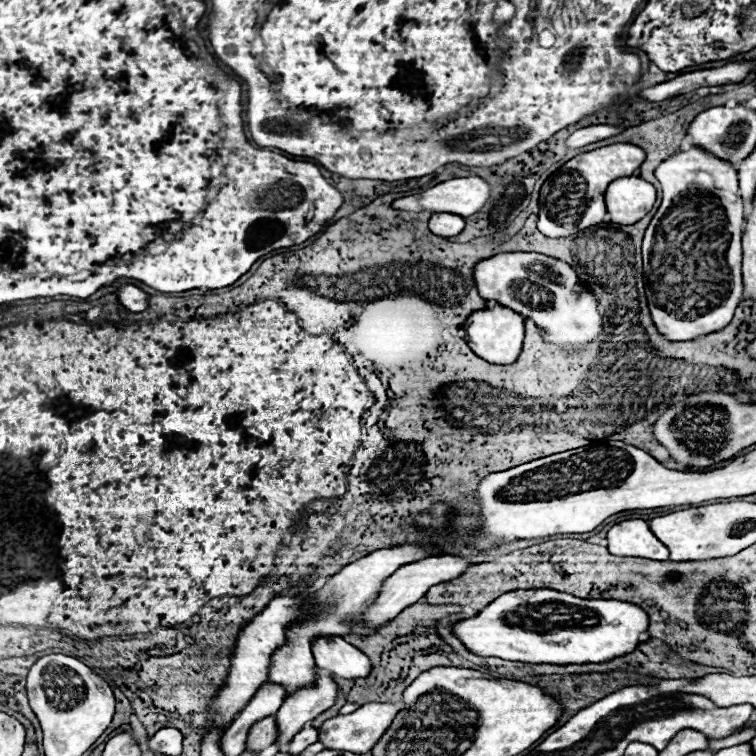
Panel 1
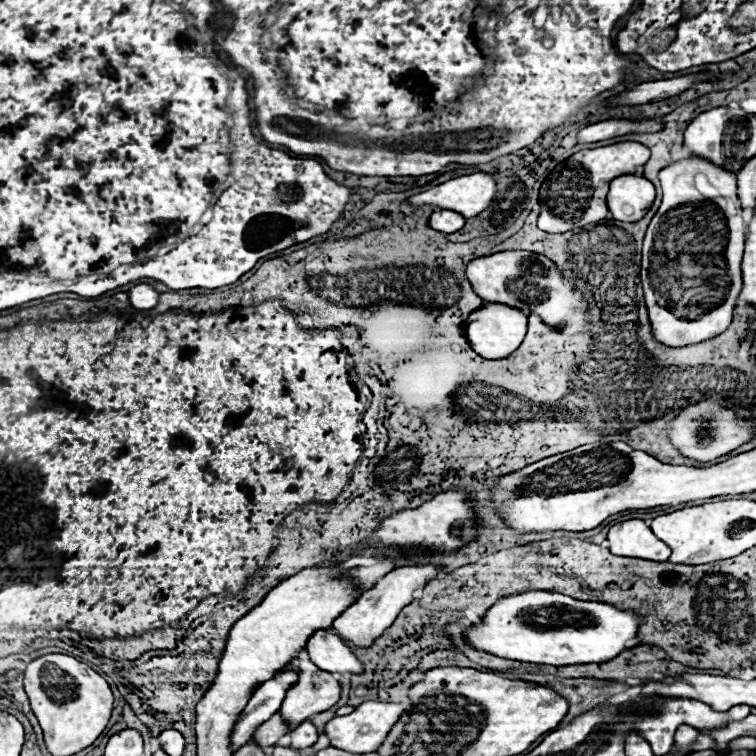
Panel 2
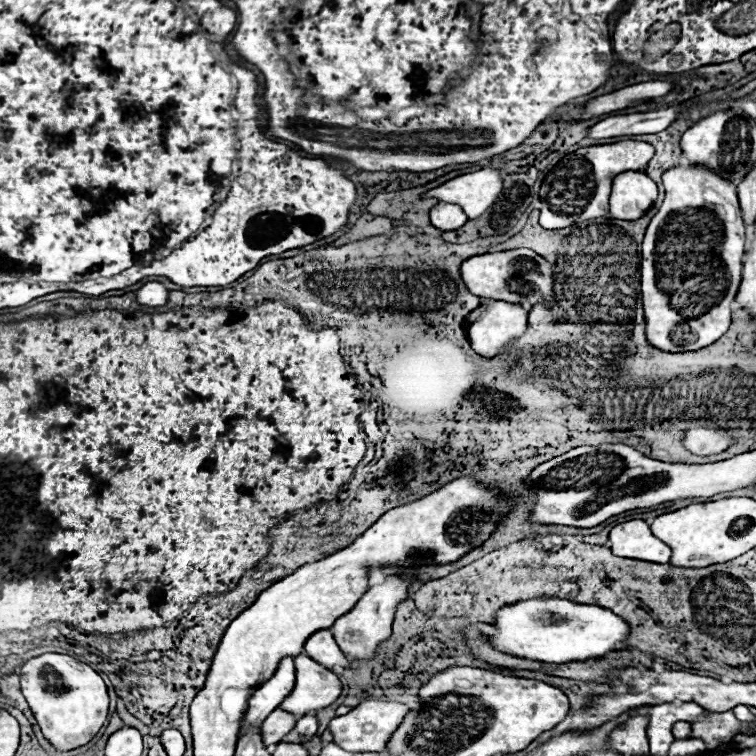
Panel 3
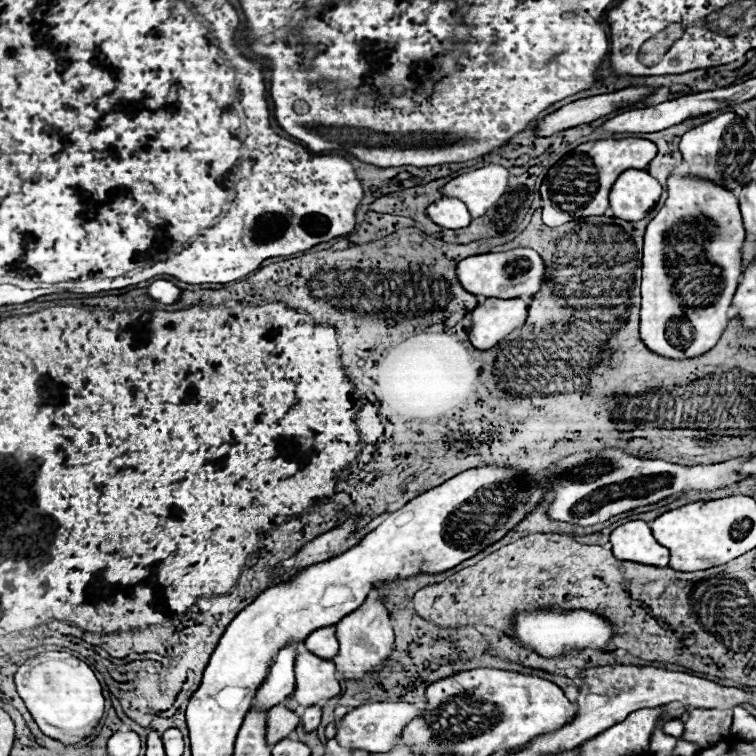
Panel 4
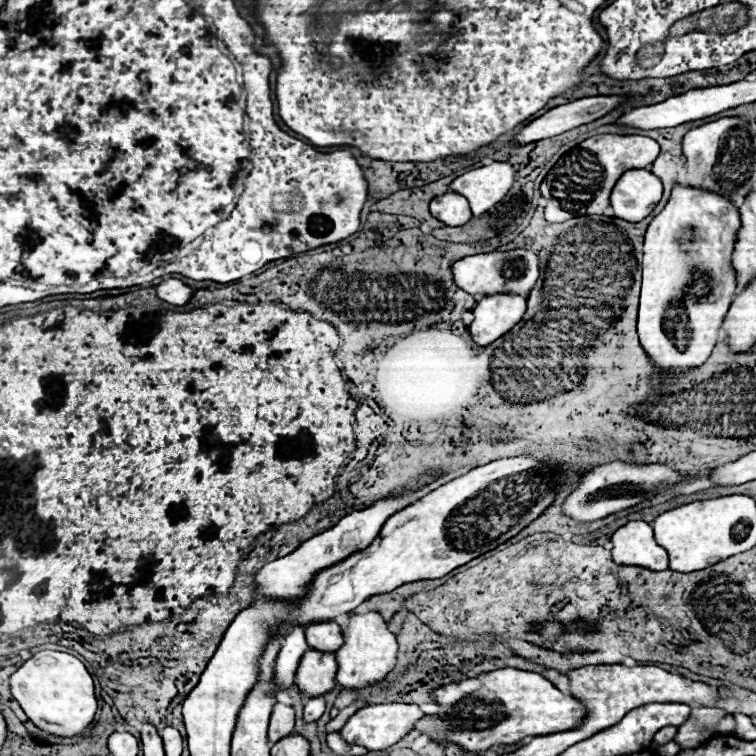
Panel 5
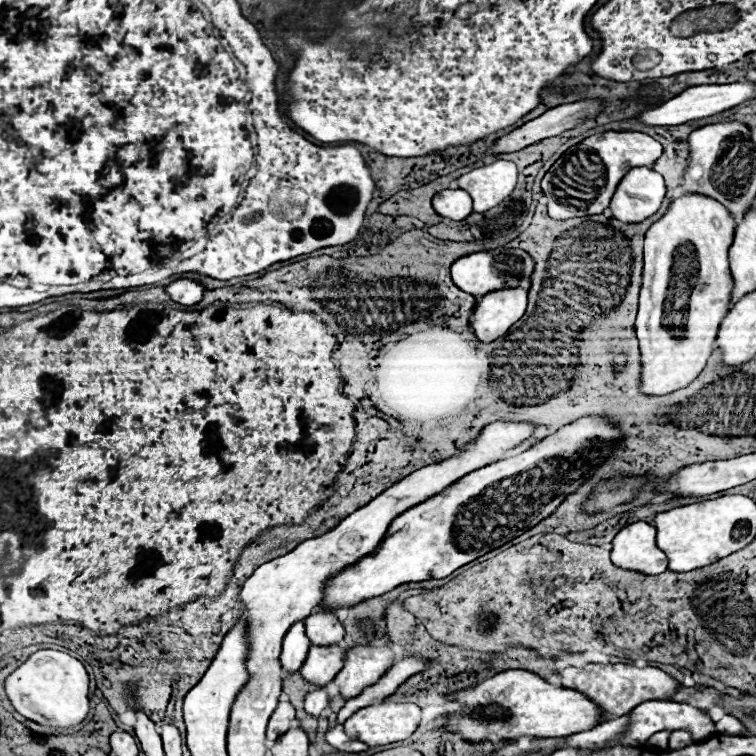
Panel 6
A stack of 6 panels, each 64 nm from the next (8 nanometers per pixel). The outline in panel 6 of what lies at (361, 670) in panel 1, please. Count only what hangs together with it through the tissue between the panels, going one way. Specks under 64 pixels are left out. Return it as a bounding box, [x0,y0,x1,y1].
[306,610,344,644]

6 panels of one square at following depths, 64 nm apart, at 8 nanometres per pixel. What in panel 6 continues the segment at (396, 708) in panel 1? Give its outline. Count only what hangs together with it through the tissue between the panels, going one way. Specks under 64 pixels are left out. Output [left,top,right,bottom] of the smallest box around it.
[344,702,420,746]

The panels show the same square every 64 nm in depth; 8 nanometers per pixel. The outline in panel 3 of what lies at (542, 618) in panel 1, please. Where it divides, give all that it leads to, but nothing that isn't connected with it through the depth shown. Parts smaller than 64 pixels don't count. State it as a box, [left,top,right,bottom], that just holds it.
[488,598,630,664]

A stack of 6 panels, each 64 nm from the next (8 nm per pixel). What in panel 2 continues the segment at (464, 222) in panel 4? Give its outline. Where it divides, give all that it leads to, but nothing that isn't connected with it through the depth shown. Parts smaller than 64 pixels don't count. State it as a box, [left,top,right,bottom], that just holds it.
[430,210,466,234]

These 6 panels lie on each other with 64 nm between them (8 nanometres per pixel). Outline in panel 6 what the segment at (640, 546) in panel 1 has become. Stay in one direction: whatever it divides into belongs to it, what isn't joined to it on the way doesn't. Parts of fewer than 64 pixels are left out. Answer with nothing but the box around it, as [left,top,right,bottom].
[612,522,668,576]

